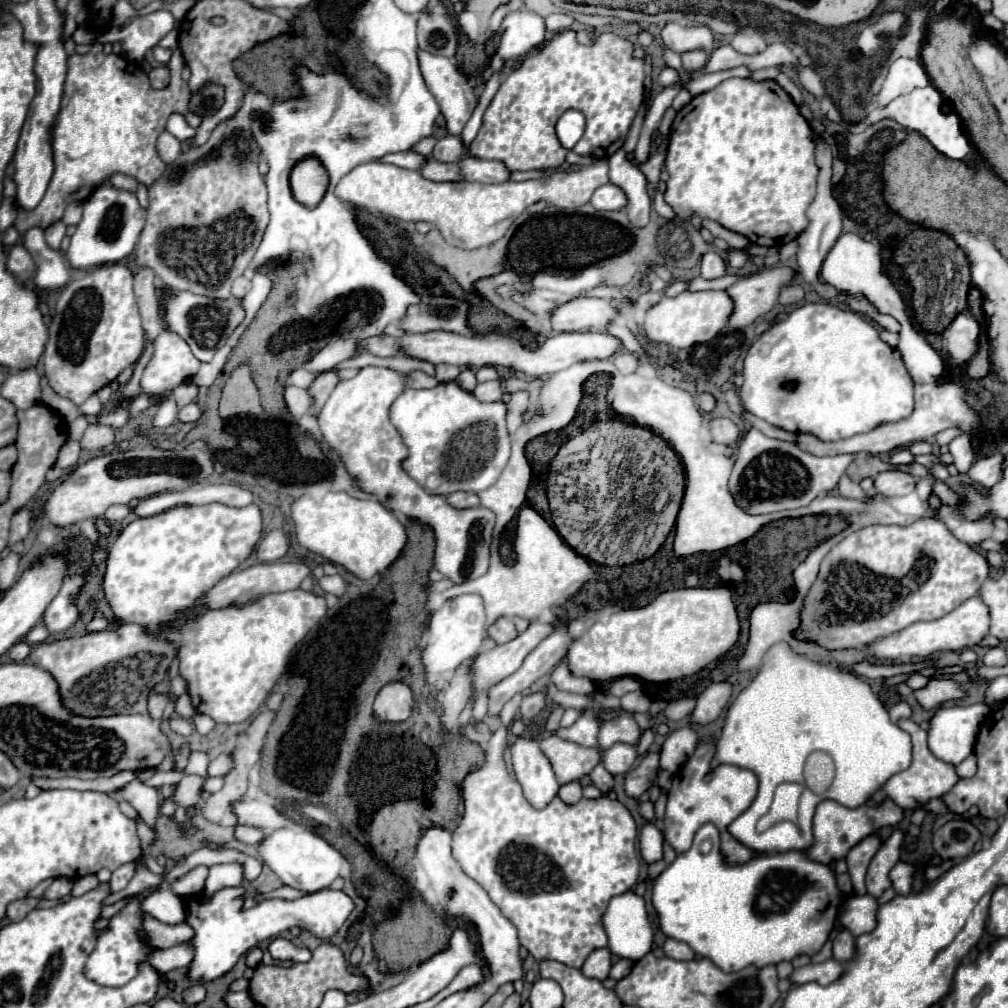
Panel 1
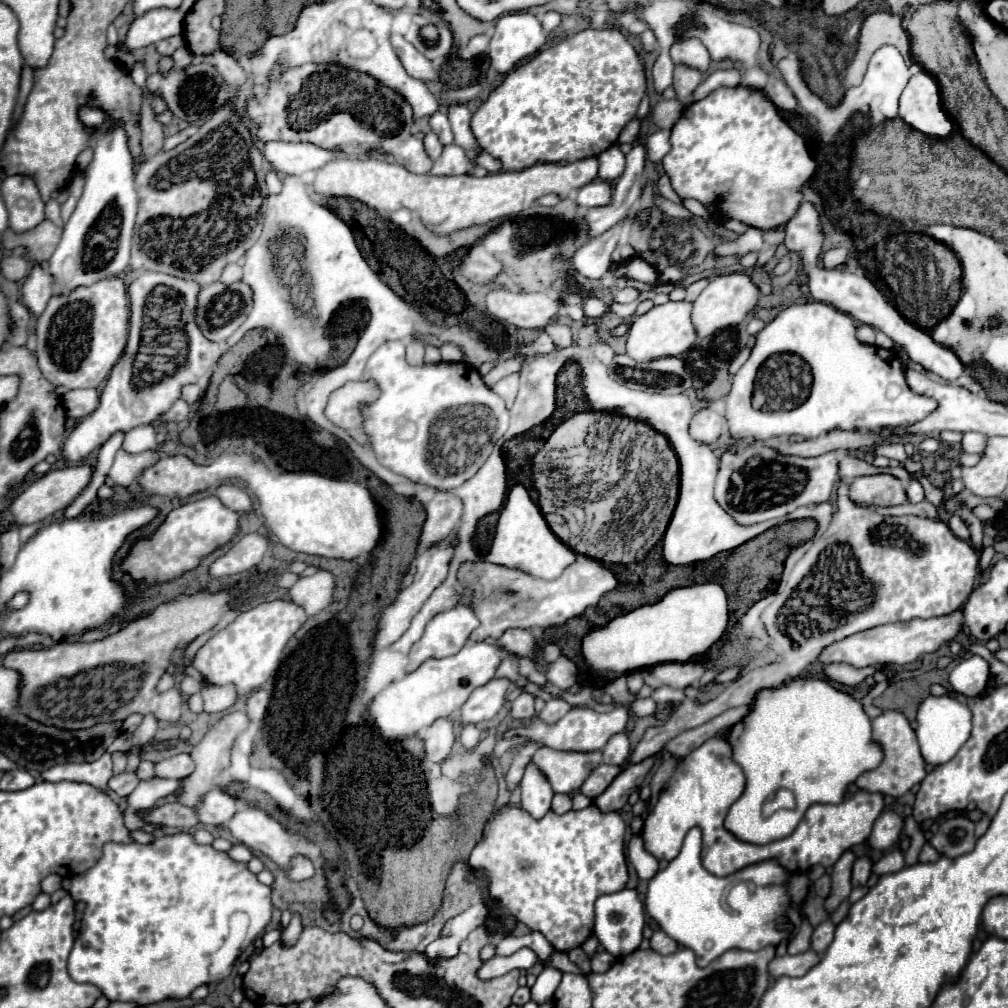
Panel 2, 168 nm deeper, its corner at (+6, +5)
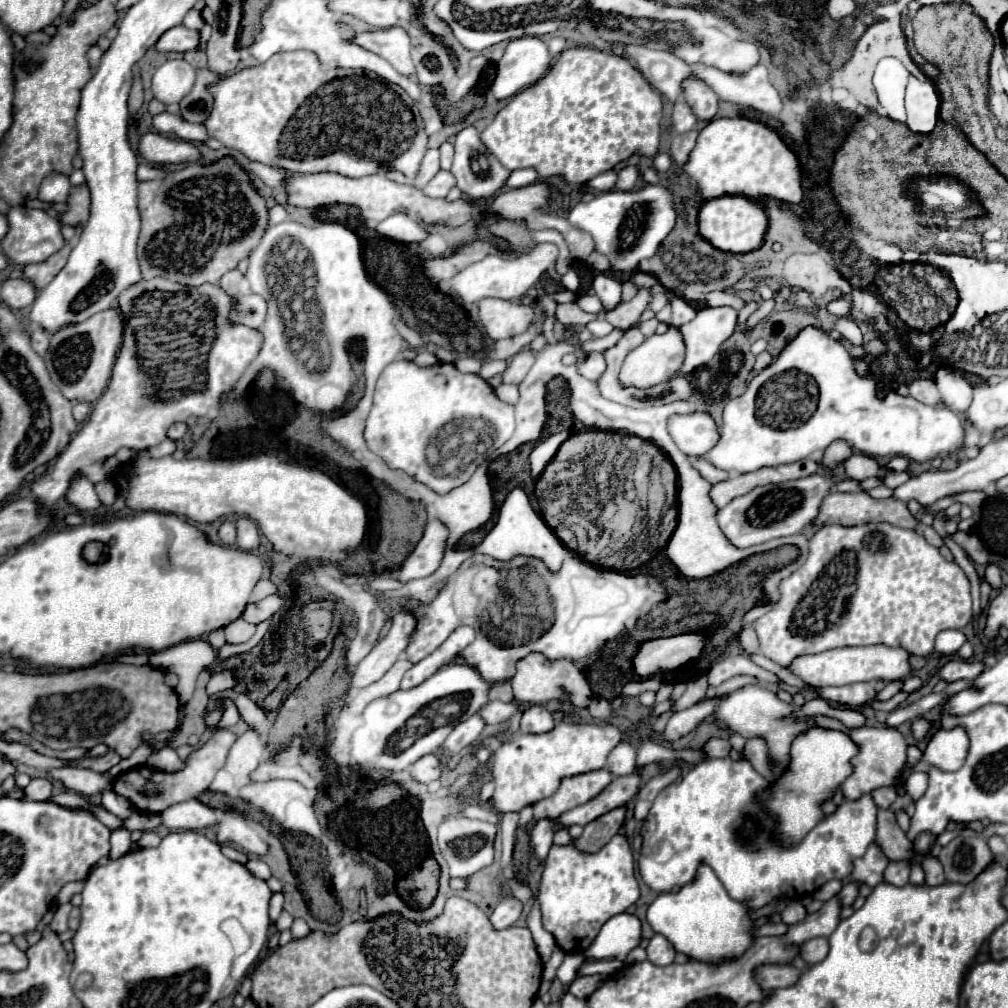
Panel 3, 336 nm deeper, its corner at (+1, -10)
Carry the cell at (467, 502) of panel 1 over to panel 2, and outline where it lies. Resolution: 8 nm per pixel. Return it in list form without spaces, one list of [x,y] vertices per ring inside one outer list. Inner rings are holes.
[[[438,492],[426,504],[426,522],[422,526],[418,550],[442,544],[442,540],[446,540],[454,532],[456,524],[460,522],[460,514],[460,498],[452,496],[450,492]]]

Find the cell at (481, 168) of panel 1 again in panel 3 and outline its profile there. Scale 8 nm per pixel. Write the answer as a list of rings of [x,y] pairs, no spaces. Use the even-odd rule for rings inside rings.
[[[439,171],[429,183],[427,183],[427,187],[423,189],[429,197],[445,197],[449,191],[451,191],[451,187],[455,187],[455,183],[457,183],[457,179],[453,179],[453,173],[451,171]]]

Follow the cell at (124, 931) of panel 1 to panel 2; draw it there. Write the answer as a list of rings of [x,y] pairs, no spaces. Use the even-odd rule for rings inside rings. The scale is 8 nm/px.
[[[190,832],[162,836],[150,844],[106,844],[102,858],[82,874],[76,874],[68,888],[74,900],[86,904],[80,932],[68,956],[68,974],[76,982],[90,982],[112,1002],[134,1002],[138,1006],[162,1000],[184,1000],[198,986],[228,978],[230,966],[246,950],[272,916],[270,888],[256,880],[248,864],[232,860],[210,844],[198,844]]]

